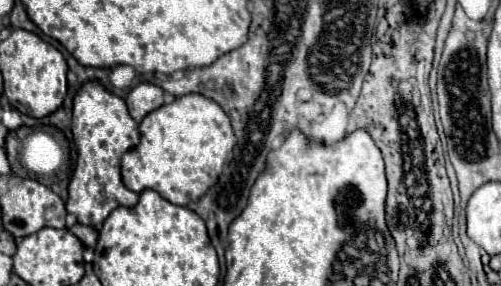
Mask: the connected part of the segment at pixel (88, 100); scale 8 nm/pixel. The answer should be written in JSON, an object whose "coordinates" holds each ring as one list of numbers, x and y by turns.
{"coordinates":[[87,82,81,86,79,94,73,100,71,132,73,140,77,146,77,164,73,170,73,178,69,182,69,200,67,200,67,212,73,214,77,218,79,224,85,226,93,226,99,228,105,218,117,208,117,206,135,206,139,200,139,194,127,190,121,182,121,172,119,172,119,164,121,164,121,156,139,144,139,130,135,120,129,116,125,100,107,92,99,82]]}

